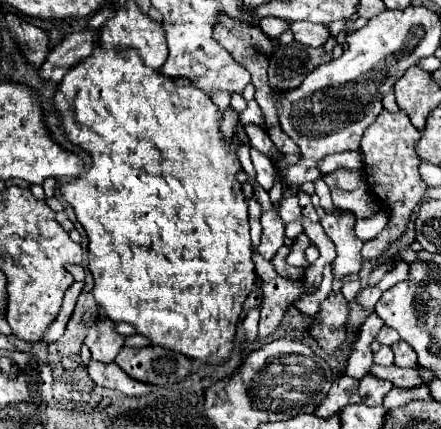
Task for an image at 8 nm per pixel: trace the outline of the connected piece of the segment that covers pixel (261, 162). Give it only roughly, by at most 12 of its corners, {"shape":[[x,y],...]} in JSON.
{"shape":[[250,150],[258,184],[268,192],[274,186],[276,168],[268,156]]}

